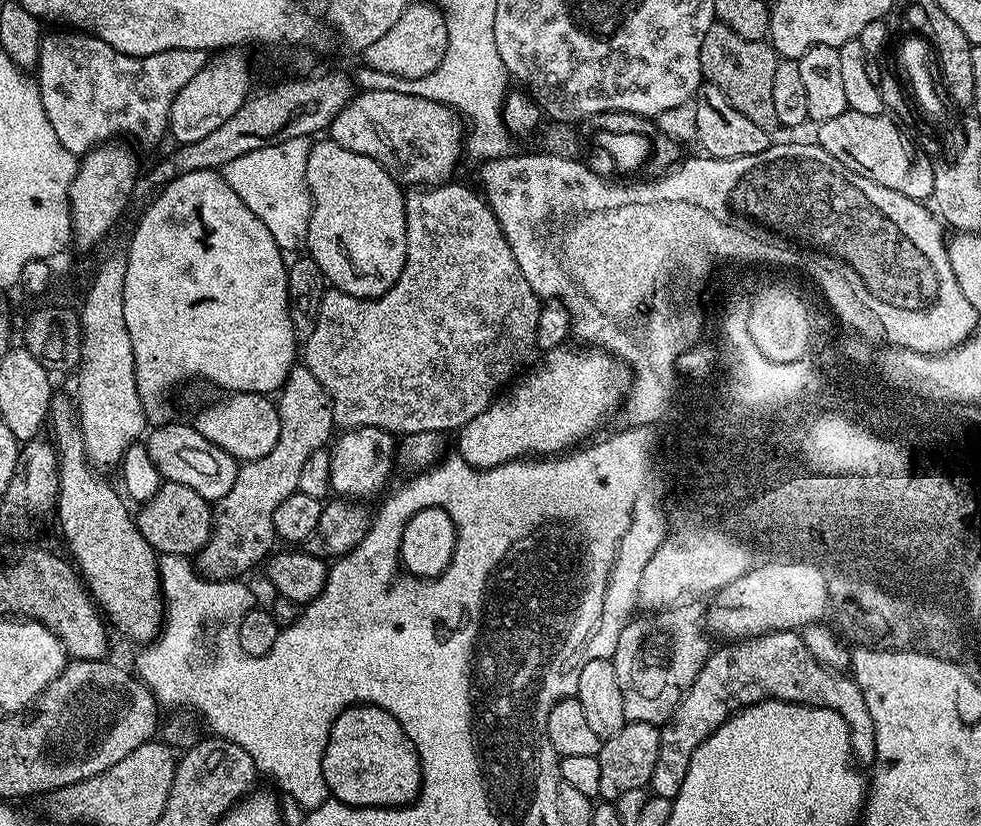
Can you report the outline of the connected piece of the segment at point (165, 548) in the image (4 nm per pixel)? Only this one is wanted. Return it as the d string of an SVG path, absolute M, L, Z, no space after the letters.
M164 480L153 496L139 505L135 513L136 529L146 538L146 542L158 554L165 556L195 557L206 546L212 537L213 505L198 494L198 490L190 490L190 486L182 486L182 482Z

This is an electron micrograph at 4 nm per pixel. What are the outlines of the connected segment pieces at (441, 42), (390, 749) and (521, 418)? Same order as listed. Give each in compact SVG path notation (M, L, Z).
M409 3L408 8L396 22L374 42L374 46L363 49L363 63L374 70L385 71L387 74L400 75L402 78L422 78L430 74L446 53L446 22L444 14L435 3Z
M353 704L338 714L322 758L322 774L331 799L353 804L355 808L399 808L412 803L420 794L420 759L414 742L410 742L406 730L402 730L399 719L377 704Z
M595 346L568 347L547 349L544 357L511 385L509 396L493 400L478 418L470 418L459 429L458 455L470 467L493 468L521 458L548 458L587 441L595 428L603 426L604 419L619 406L624 390L626 396L630 369L610 351Z

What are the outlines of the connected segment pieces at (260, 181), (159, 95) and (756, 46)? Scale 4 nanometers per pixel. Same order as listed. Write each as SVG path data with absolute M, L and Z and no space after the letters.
M307 136L290 138L281 144L268 144L242 158L234 158L222 169L224 181L250 206L250 210L264 223L280 249L289 250L305 243L308 239L312 196L308 193L306 162L310 158L313 141Z
M79 30L56 31L60 32L51 33L49 31L44 37L40 47L40 63L34 70L34 79L40 86L42 110L46 110L46 118L50 118L50 126L54 126L54 134L58 134L58 142L62 142L62 146L66 146L66 150L70 150L70 154L74 154L77 158L83 158L93 148L99 148L100 145L115 141L117 138L128 138L124 136L133 136L140 144L158 143L168 132L170 106L174 102L178 90L182 90L182 86L186 86L186 82L190 82L190 78L194 78L198 74L198 70L202 70L206 65L206 54L202 50L162 50L158 54L150 54L149 56L131 56L114 50L109 44L102 42L97 36L89 36L87 32Z
M712 24L710 30L706 30L706 38L702 38L700 71L703 79L718 86L718 90L722 90L729 102L746 114L754 126L762 126L762 130L770 134L781 127L774 111L774 70L777 63L776 50L771 43L742 38L725 24Z

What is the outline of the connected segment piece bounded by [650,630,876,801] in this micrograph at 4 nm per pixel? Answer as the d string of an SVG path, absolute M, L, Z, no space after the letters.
M799 631L768 632L765 636L750 636L747 640L733 640L721 645L717 652L716 649L709 651L708 661L702 666L698 678L694 678L674 714L660 728L658 762L654 762L650 781L651 795L673 800L682 786L682 778L686 778L694 750L734 713L764 700L789 700L842 714L850 730L853 757L864 766L876 763L874 718L870 718L862 690L851 675L835 672L818 663L814 654L806 650L806 642Z

